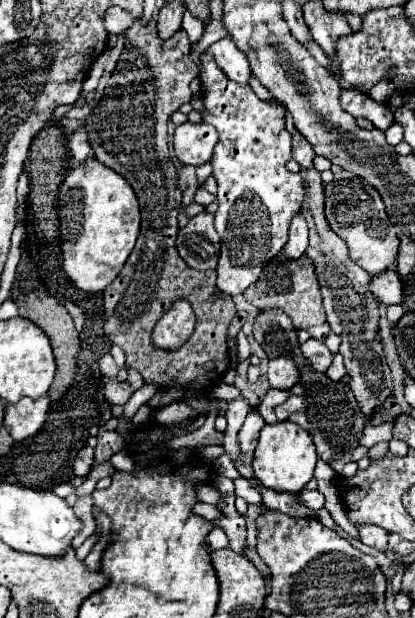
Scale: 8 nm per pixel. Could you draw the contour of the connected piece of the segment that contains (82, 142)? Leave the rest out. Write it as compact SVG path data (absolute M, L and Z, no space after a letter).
M80 129L76 131L70 139L70 157L76 159L76 161L86 161L86 159L92 159L94 157L94 151L90 151L90 143L86 139L86 129Z

